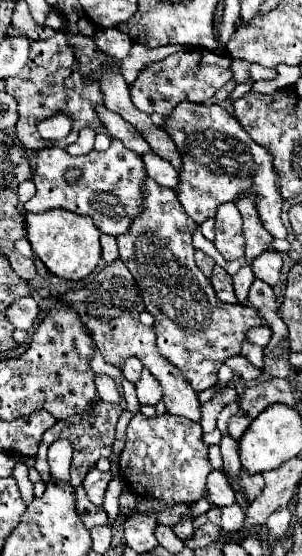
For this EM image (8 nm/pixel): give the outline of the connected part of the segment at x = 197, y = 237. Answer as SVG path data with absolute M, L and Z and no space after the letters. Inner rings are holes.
M199 230L193 234L193 246L195 246L197 250L205 252L207 256L211 256L211 258L215 260L216 264L221 266L223 270L227 270L229 274L235 274L235 272L237 272L237 270L242 266L242 260L244 259L226 261L217 251L215 246L213 246L213 242L209 242L209 240L199 232ZM233 266L235 266L235 268L233 268Z

